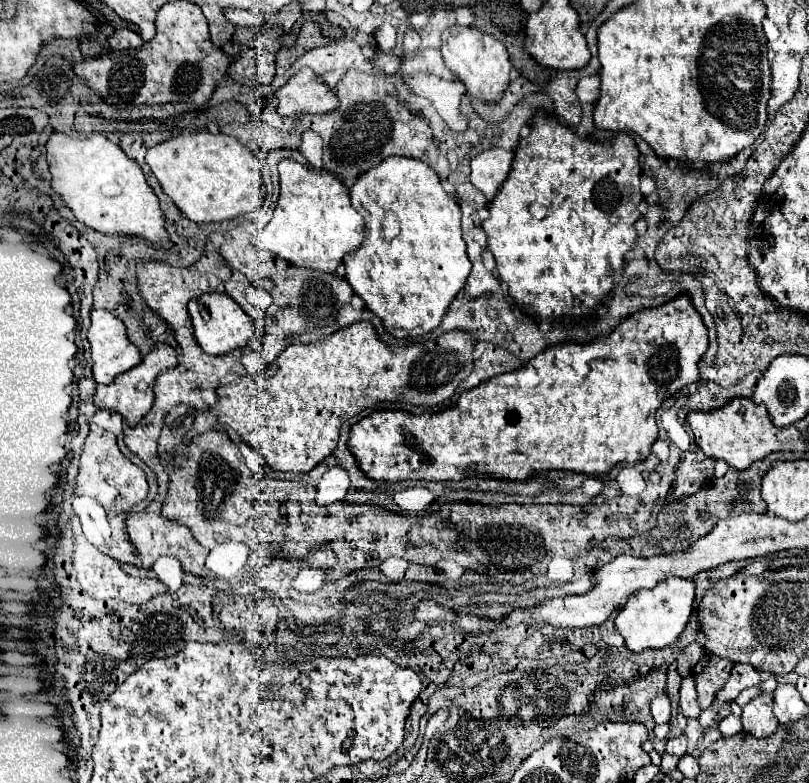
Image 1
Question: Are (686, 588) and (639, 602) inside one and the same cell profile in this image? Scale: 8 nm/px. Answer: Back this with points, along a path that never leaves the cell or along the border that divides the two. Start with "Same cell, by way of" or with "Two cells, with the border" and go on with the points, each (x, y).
Same cell, by way of (662, 593)

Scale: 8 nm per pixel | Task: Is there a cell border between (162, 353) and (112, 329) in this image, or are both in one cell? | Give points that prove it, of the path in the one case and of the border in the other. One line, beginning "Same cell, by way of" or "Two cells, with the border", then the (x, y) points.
Two cells, with the border (116, 375), (120, 375), (120, 373), (124, 373), (124, 371), (128, 371), (128, 369), (132, 369), (132, 367), (141, 363), (143, 354)

